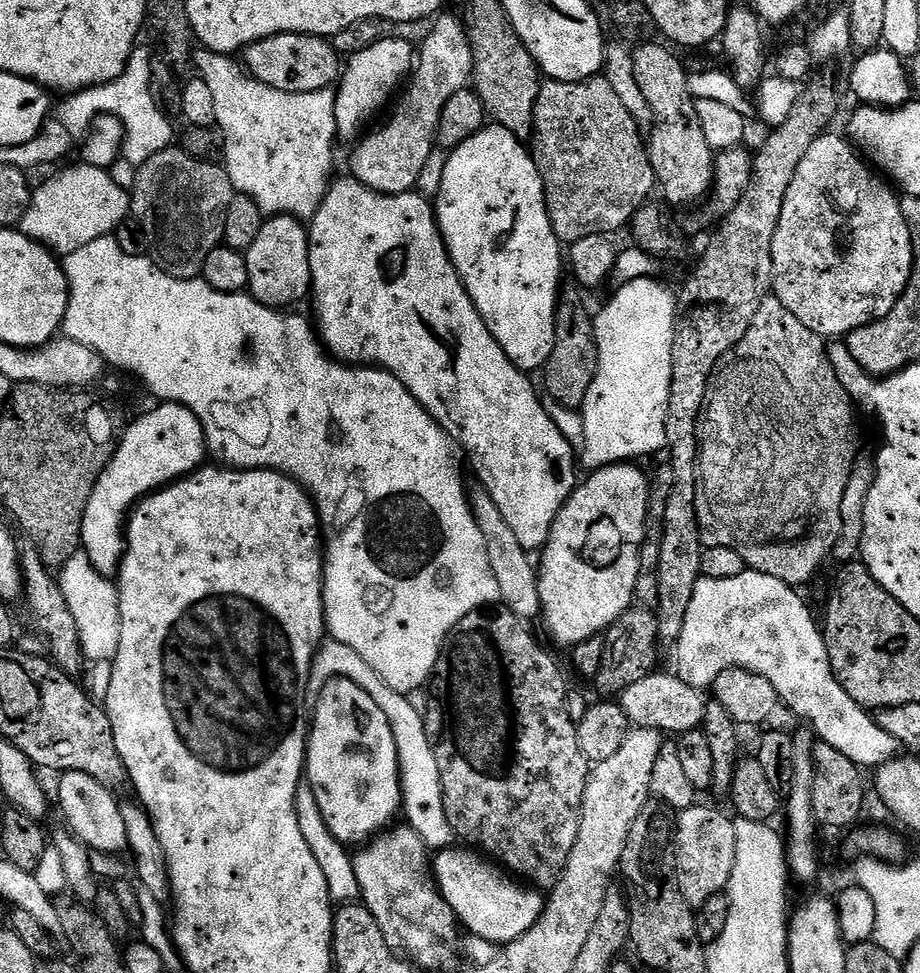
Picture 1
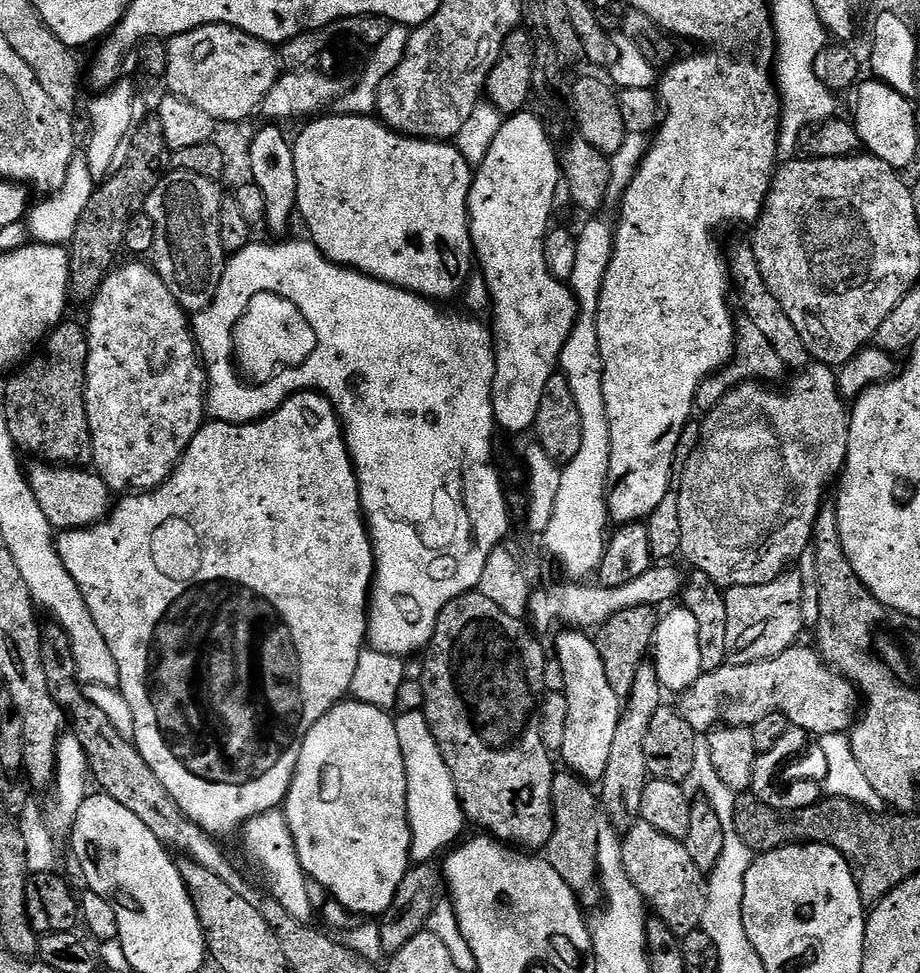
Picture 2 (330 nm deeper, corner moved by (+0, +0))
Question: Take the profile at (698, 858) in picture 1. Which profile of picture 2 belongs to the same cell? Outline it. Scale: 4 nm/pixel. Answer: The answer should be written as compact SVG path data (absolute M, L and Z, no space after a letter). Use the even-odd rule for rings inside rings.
M637 822L623 833L622 862L626 866L630 882L634 882L634 886L642 894L645 905L651 909L656 918L661 919L669 927L673 934L682 938L701 927L706 903L706 876L698 870L698 866L694 866L694 858L690 858L686 846L681 841L654 830L654 826Z

